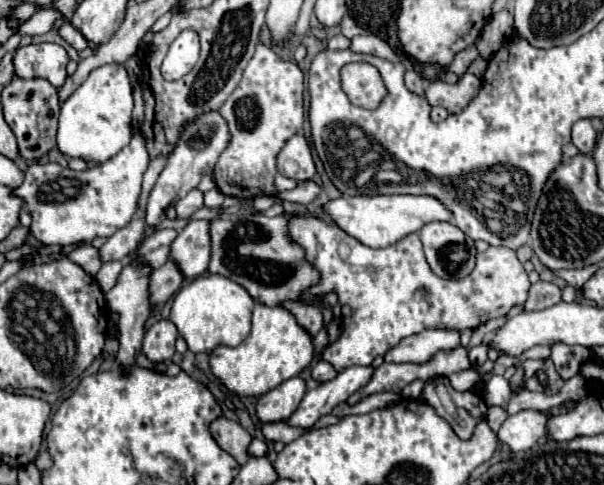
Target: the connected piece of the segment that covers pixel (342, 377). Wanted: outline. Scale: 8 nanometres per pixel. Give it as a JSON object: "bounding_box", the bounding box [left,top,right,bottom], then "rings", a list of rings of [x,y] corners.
{"bounding_box":[286,367,372,427],"rings":[[[350,367],[338,373],[332,381],[318,385],[316,389],[308,391],[300,401],[298,409],[286,419],[290,427],[310,427],[322,415],[330,413],[338,403],[346,401],[358,387],[366,385],[366,379],[372,375],[372,367]]]}

